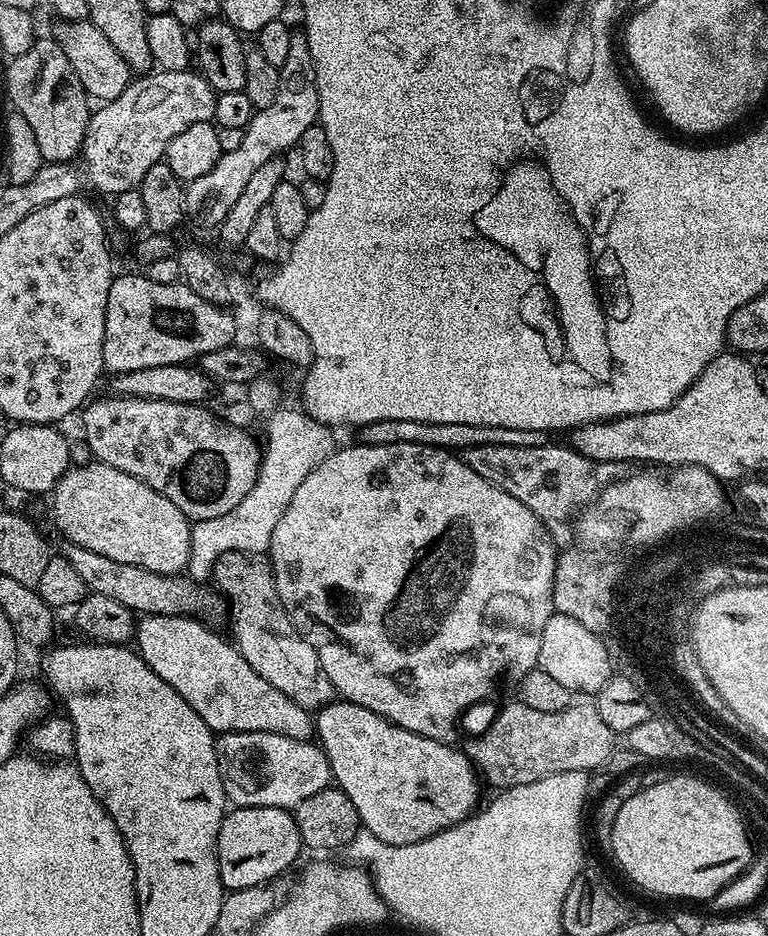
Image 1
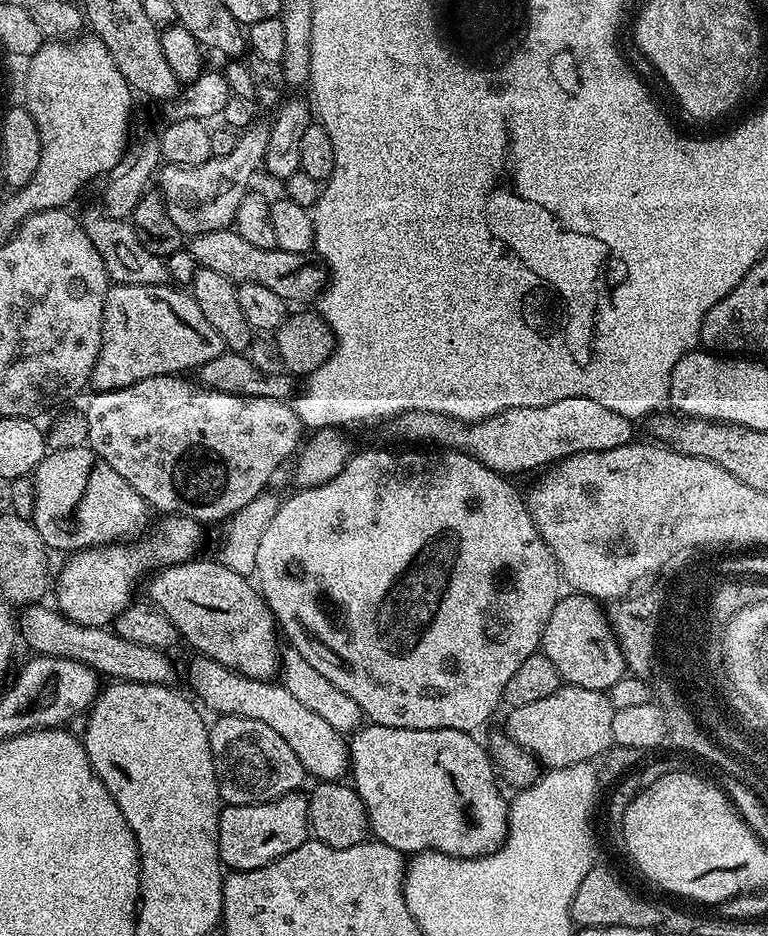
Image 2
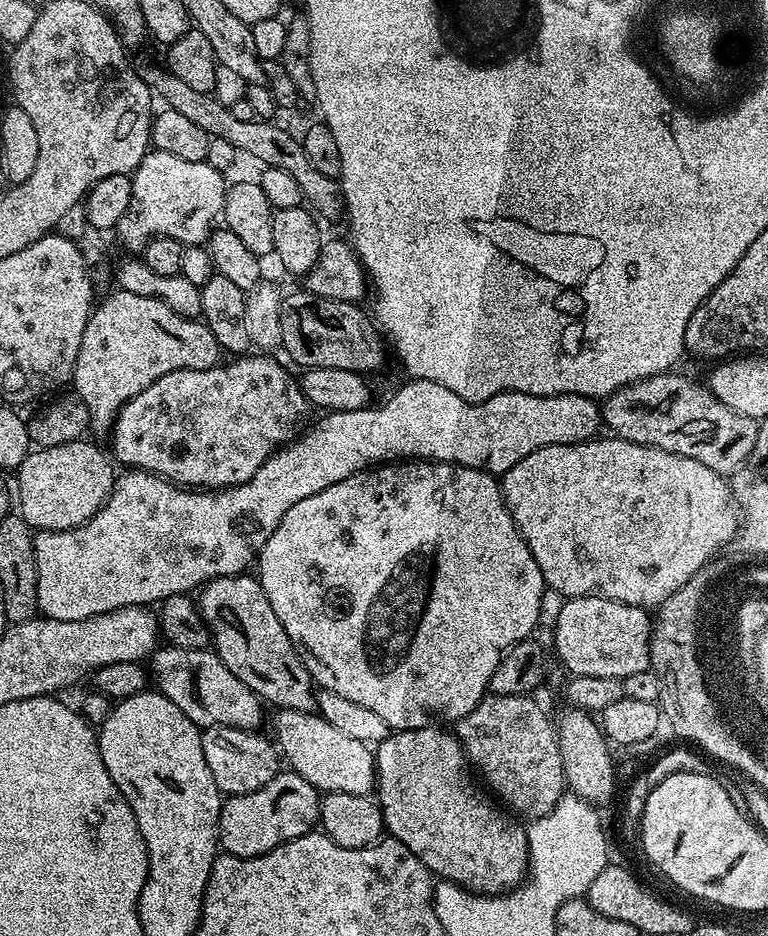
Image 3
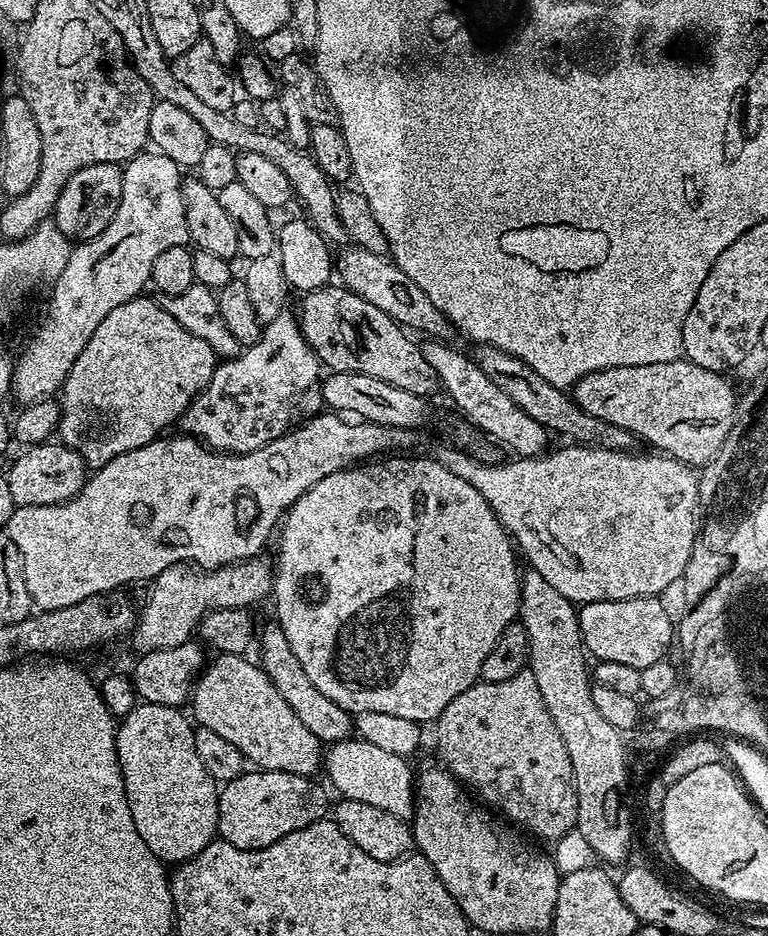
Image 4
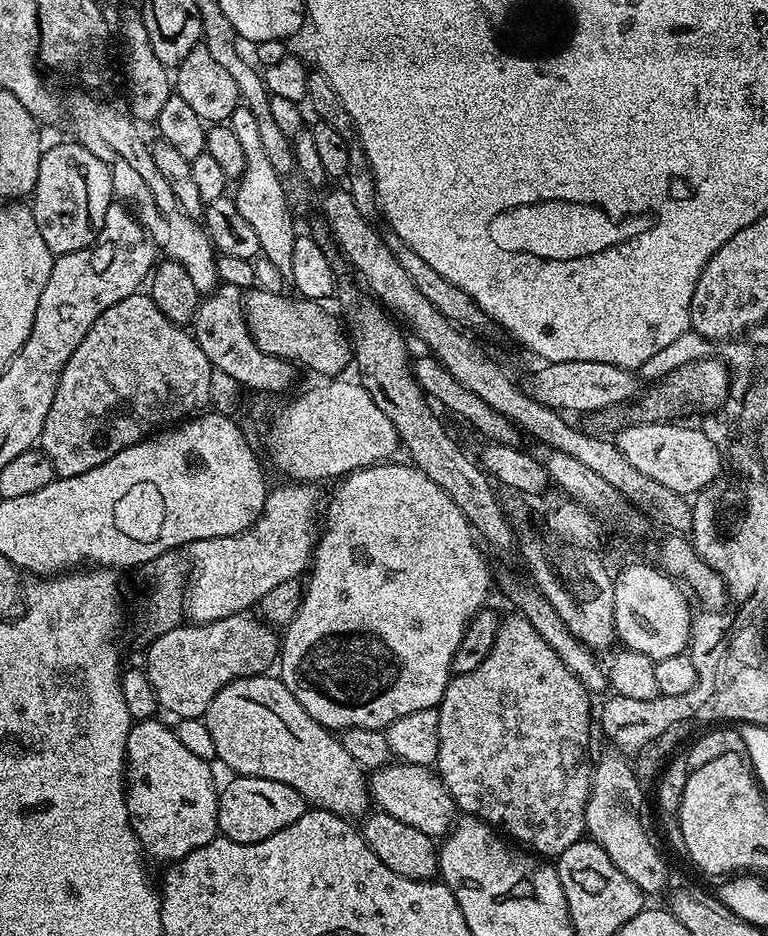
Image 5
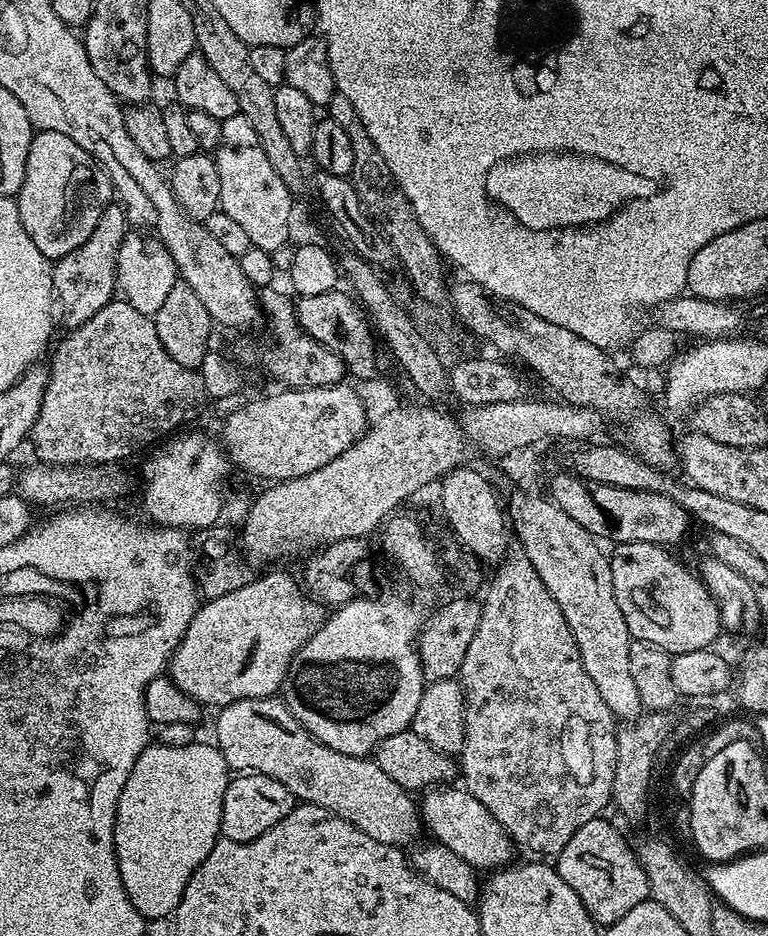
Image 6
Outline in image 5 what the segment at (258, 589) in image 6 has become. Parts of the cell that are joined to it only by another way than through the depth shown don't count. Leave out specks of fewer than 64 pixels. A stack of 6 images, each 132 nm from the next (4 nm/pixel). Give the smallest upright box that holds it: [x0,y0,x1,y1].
[146,612,281,719]

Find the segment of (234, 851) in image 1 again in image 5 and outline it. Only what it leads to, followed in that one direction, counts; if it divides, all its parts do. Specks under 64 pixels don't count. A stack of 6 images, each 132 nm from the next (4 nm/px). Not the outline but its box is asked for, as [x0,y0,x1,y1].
[216,776,306,844]

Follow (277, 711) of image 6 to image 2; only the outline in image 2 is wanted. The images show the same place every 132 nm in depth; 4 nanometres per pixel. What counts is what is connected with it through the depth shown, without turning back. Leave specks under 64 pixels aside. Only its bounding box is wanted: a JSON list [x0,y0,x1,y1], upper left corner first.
[18,603,176,684]

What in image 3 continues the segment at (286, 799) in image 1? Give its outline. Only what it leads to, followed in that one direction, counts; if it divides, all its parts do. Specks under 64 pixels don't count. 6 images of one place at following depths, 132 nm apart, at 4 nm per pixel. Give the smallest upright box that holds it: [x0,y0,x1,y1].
[201,726,282,796]

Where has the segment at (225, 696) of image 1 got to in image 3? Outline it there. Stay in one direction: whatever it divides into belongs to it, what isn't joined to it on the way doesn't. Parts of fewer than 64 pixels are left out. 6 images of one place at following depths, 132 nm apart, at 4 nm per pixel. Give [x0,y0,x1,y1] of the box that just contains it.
[272,708,376,795]

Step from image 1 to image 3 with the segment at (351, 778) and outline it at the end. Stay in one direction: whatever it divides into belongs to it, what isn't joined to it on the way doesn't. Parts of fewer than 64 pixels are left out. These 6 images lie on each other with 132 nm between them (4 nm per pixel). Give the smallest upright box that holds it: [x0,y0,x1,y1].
[374,726,528,894]

